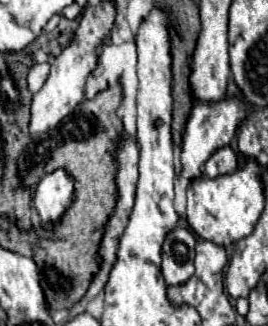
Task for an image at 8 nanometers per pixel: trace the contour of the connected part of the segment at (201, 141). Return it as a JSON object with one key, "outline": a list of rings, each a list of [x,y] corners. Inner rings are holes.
{"outline":[[[239,98],[223,100],[219,104],[195,102],[189,112],[189,120],[185,122],[185,132],[179,152],[179,176],[185,180],[193,180],[193,176],[201,176],[201,166],[205,164],[205,160],[209,160],[209,156],[215,150],[229,144],[229,140],[233,138],[237,126],[245,120],[245,116],[247,116],[245,104]]]}

